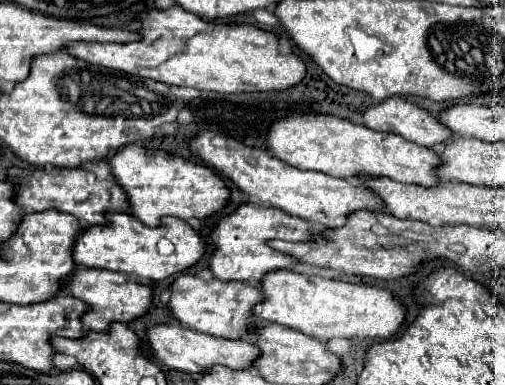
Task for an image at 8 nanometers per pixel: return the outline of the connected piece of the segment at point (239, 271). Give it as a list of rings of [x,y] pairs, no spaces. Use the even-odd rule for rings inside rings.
[[[247,202],[237,206],[231,214],[219,216],[217,224],[211,228],[209,240],[213,244],[213,252],[211,252],[211,272],[215,278],[219,280],[255,280],[255,284],[259,284],[261,276],[265,276],[269,270],[275,268],[293,268],[295,260],[291,260],[291,256],[281,254],[273,248],[269,248],[265,242],[269,238],[279,238],[279,240],[307,240],[311,238],[313,228],[309,222],[299,220],[291,214],[279,212],[277,208],[271,206],[263,206],[257,202]]]

